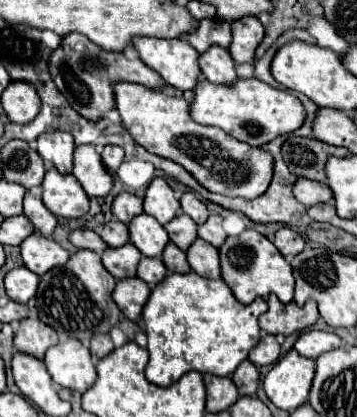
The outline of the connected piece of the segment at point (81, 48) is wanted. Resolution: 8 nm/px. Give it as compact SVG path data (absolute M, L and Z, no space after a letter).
M69 33L61 39L61 45L49 57L49 73L53 77L55 87L65 95L69 105L83 117L97 121L103 117L103 111L115 107L111 83L115 81L131 81L141 83L145 87L157 89L163 85L161 77L149 69L141 59L125 59L121 53L105 51L91 43L81 33Z

